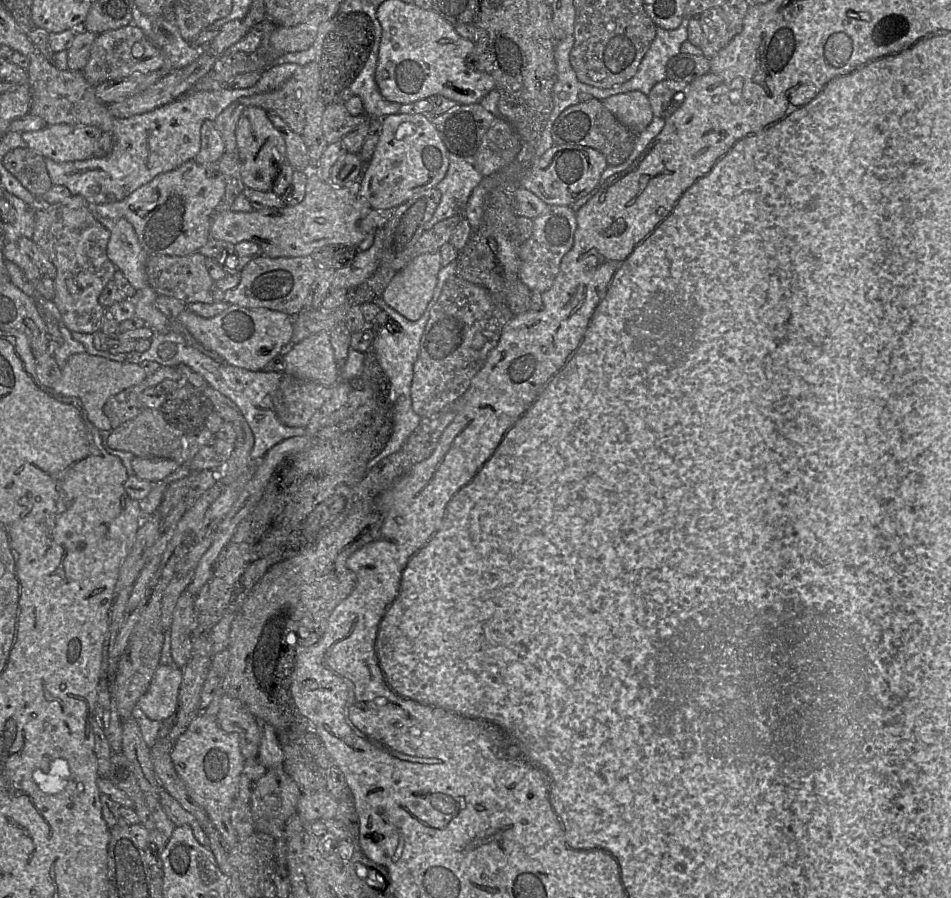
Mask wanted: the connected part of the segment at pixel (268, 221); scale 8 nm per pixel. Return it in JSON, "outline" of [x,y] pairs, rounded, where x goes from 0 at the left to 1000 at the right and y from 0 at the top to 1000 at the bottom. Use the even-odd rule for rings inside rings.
{"outline":[[[330,183],[321,193],[322,216],[315,226],[264,236],[226,235],[222,242],[221,264],[242,272],[266,268],[273,274],[275,284],[285,287],[324,285],[347,272],[375,275],[387,262],[379,255],[377,247],[391,234],[385,220],[379,218],[380,203],[352,207],[333,196]]]}

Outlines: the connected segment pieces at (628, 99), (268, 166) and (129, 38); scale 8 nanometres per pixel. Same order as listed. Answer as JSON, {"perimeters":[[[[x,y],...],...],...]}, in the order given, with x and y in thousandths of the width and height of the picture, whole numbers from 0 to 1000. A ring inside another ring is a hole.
{"perimeters":[[[[673,101],[649,105],[635,111],[648,131],[667,147],[677,146],[688,131],[681,107]]],[[[260,119],[250,136],[248,154],[253,197],[258,208],[272,213],[286,212],[287,199],[301,179],[301,160],[297,149],[284,135],[283,127],[272,119]]],[[[137,27],[104,38],[96,52],[93,70],[86,80],[91,91],[102,97],[110,91],[135,86],[142,80],[156,82],[171,77],[174,72],[171,58],[154,41],[146,30]]]]}

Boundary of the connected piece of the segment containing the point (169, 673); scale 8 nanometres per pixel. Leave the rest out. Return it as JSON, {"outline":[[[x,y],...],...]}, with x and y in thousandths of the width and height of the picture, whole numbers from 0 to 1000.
{"outline":[[[184,739],[167,741],[154,772],[144,785],[159,802],[170,804],[184,793],[191,746]]]}

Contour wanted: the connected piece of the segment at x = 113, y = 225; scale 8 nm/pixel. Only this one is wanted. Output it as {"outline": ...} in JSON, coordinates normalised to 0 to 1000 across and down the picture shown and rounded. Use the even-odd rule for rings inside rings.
{"outline":[[[93,226],[93,232],[97,241],[117,259],[113,272],[115,290],[144,324],[155,320],[154,291],[157,284],[146,271],[140,252],[131,244],[106,242],[99,226]]]}

